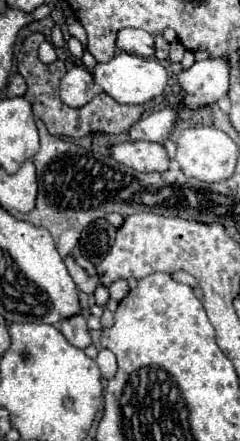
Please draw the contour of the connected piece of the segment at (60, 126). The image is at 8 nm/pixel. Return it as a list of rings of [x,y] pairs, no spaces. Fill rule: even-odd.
[[[32,34],[26,44],[24,44],[24,58],[16,58],[18,62],[18,72],[24,76],[26,84],[28,84],[28,92],[26,92],[26,100],[32,104],[32,112],[34,116],[38,116],[50,134],[54,136],[68,136],[68,138],[82,138],[86,134],[92,134],[92,132],[108,132],[108,134],[120,134],[120,132],[126,132],[130,130],[130,126],[140,118],[140,114],[148,108],[154,108],[156,104],[162,102],[162,98],[156,98],[152,100],[150,104],[140,104],[140,106],[124,106],[124,104],[118,104],[114,98],[110,98],[108,94],[98,94],[92,102],[88,102],[86,106],[82,108],[70,108],[66,106],[60,96],[58,96],[58,84],[60,84],[60,78],[62,78],[62,72],[66,70],[64,68],[64,62],[62,60],[56,60],[54,64],[42,64],[38,60],[38,46],[42,44],[44,36],[42,34]]]

